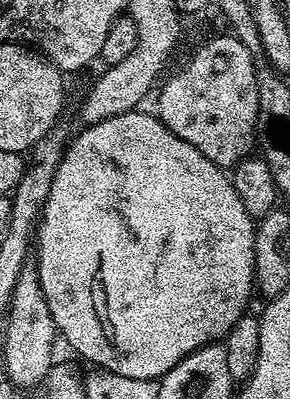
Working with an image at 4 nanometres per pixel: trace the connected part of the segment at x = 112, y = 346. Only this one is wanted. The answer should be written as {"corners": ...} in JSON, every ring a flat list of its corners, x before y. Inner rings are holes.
{"corners":[[135,109,83,129,85,131,81,130,64,151,38,222,38,246,34,252,40,263,42,293,49,303,57,332,86,362,97,363,97,368,118,373,122,377,159,381,188,354,202,346,223,340,233,325,249,310,248,298,254,295,256,278,254,221,248,216,246,209,242,209,242,201,225,168,198,153,194,145,182,141,182,137,174,134,155,114,147,115,144,109]]}

